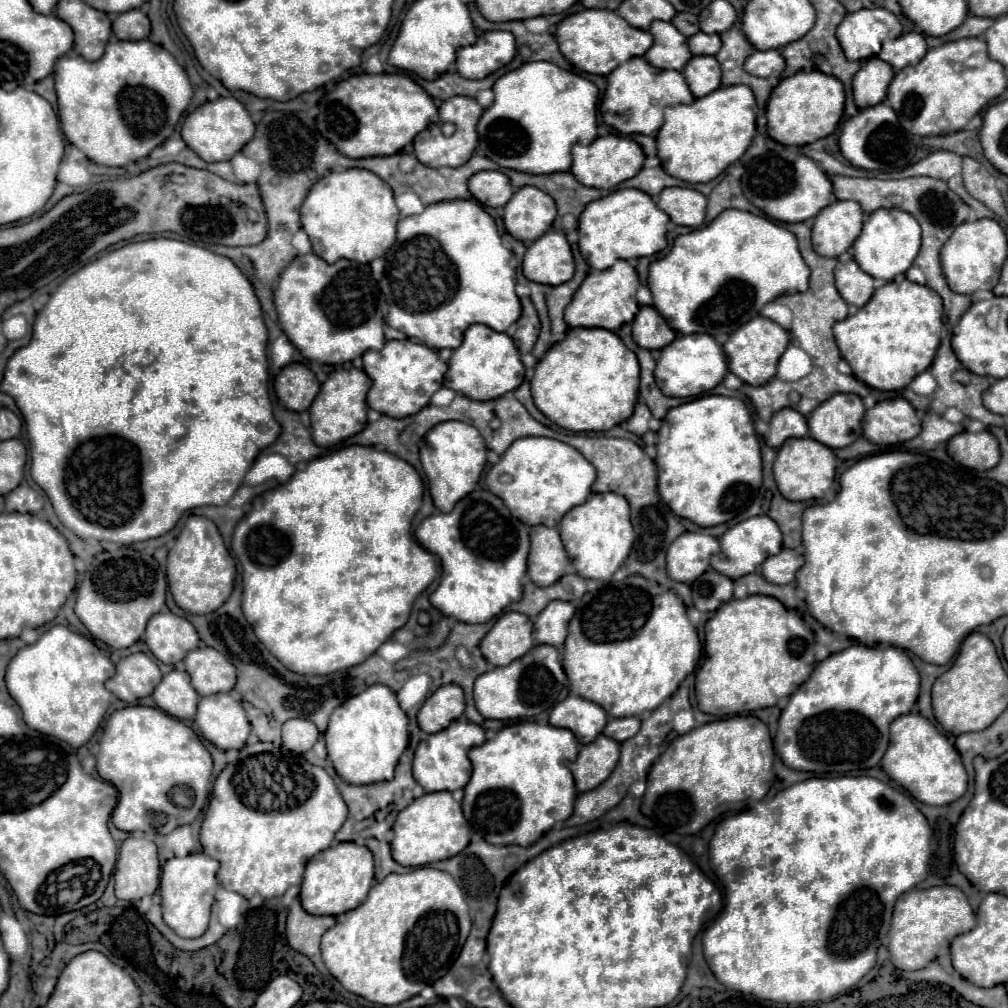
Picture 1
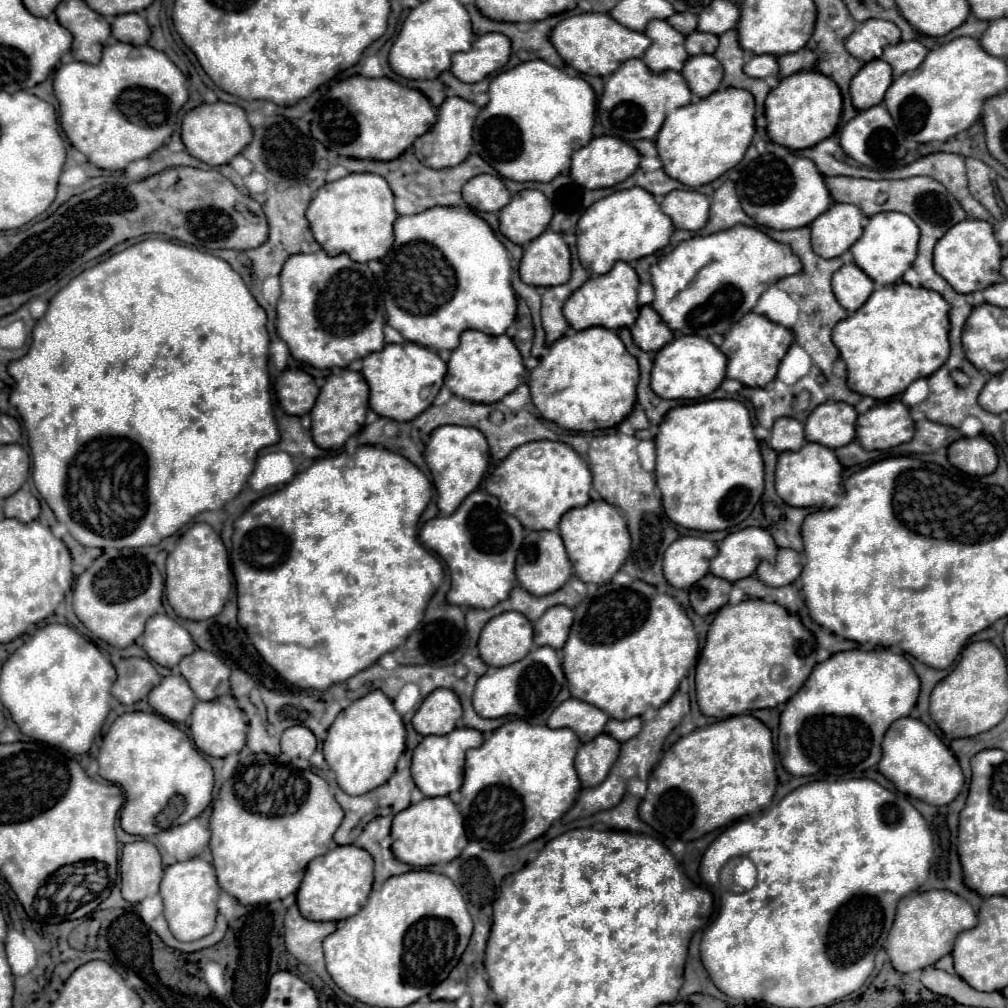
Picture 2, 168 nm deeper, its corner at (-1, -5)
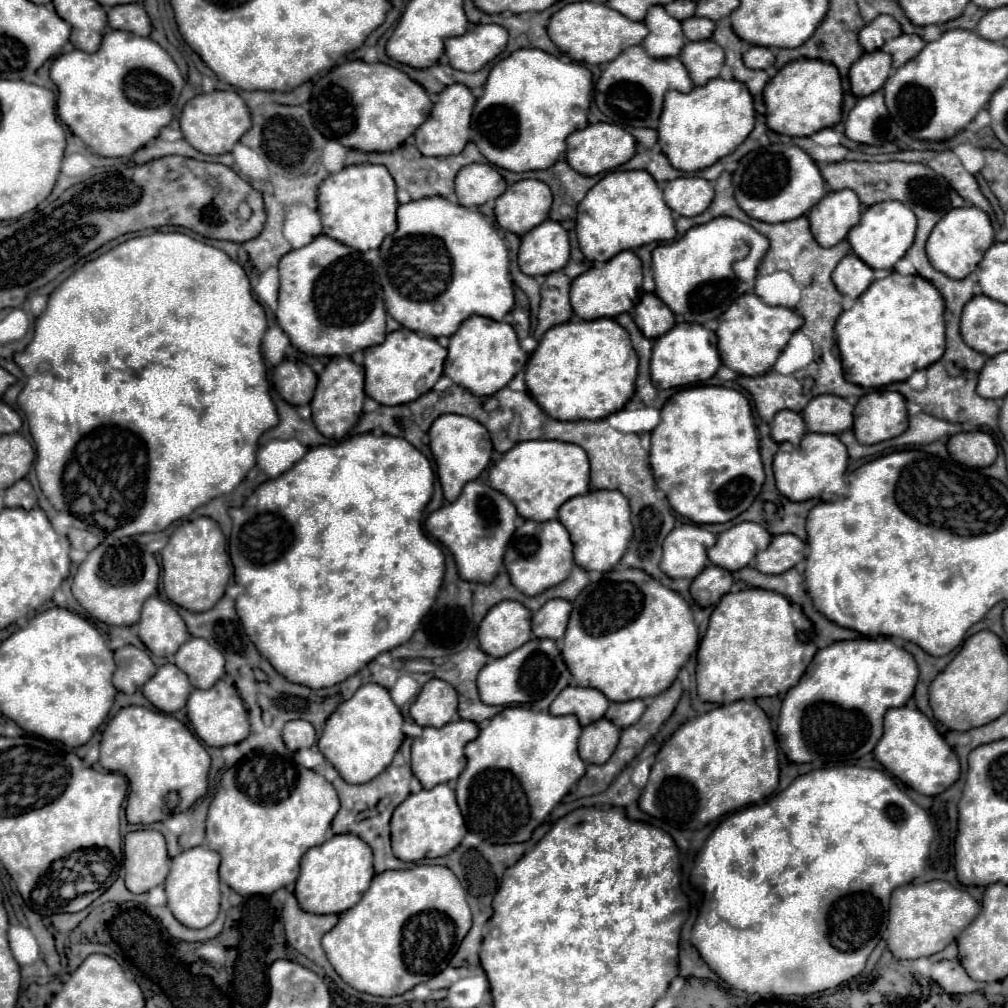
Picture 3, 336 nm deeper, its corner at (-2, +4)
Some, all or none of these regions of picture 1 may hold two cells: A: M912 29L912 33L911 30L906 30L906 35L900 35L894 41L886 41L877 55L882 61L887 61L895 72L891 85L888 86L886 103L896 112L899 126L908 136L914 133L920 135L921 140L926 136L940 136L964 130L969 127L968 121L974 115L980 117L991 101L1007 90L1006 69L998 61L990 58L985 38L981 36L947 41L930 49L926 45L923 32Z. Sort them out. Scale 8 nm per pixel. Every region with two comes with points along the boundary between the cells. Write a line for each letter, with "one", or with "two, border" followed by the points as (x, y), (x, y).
A: two, border (928, 47), (917, 63), (895, 72)

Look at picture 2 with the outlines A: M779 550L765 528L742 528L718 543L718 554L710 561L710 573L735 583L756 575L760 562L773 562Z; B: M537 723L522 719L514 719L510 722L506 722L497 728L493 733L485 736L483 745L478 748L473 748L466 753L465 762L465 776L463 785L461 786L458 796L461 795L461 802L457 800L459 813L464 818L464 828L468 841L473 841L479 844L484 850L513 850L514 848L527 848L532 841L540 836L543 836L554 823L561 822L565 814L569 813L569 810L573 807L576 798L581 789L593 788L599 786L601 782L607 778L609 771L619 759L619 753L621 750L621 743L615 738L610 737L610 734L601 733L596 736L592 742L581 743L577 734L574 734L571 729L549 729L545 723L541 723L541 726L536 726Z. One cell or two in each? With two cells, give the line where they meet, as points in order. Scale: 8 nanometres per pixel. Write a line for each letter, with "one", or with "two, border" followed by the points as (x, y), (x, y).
A: one
B: two, border (581, 743), (577, 748), (573, 767), (582, 788)

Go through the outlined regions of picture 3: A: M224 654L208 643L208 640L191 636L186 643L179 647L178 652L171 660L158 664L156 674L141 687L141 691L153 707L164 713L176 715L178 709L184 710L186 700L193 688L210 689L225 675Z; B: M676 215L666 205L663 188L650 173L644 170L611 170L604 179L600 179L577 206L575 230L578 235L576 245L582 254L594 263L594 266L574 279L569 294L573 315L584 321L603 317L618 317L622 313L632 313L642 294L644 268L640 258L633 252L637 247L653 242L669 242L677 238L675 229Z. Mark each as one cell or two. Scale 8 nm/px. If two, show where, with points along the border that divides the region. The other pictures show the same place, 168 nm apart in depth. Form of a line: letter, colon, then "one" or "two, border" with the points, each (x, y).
A: two, border (171, 659), (184, 673), (193, 687)
B: two, border (632, 250), (621, 250), (607, 260), (594, 264)

